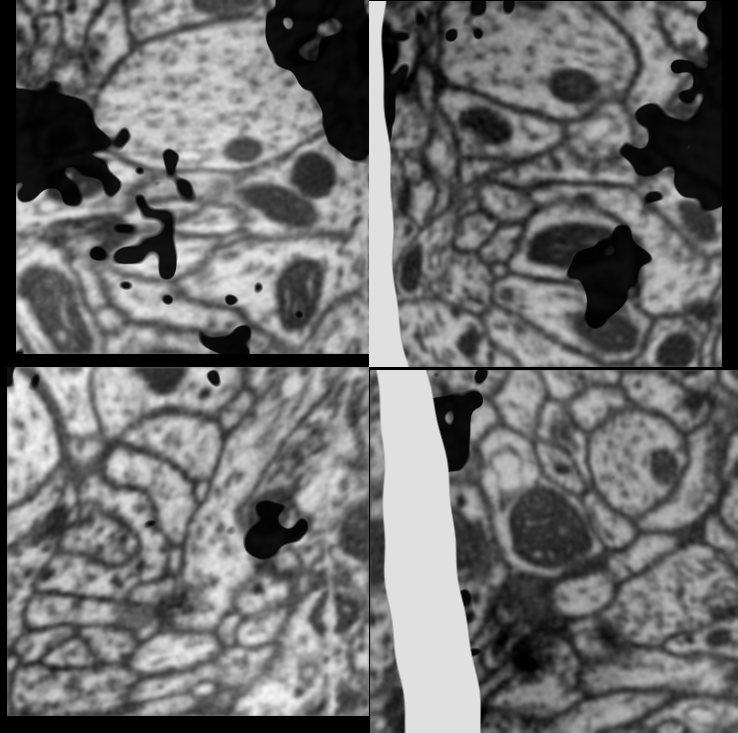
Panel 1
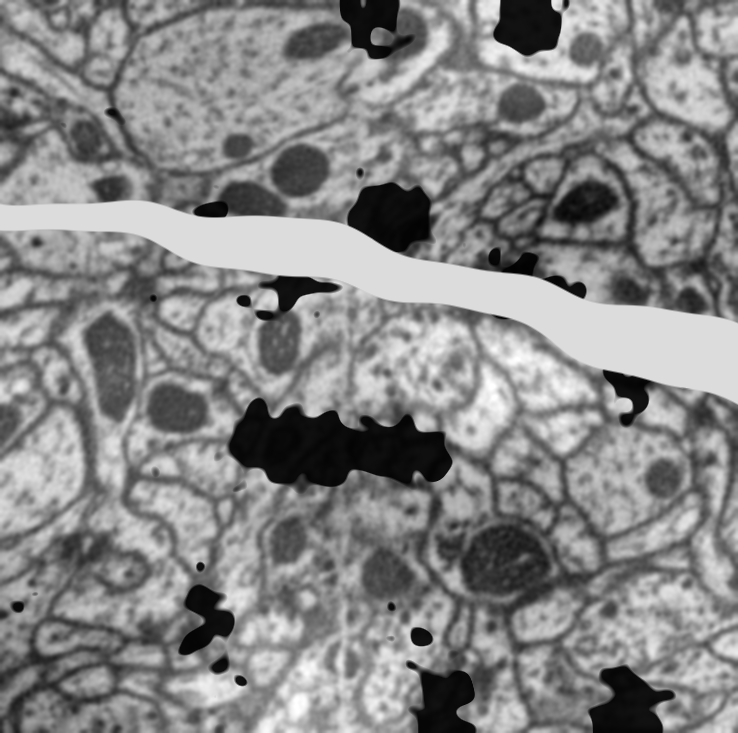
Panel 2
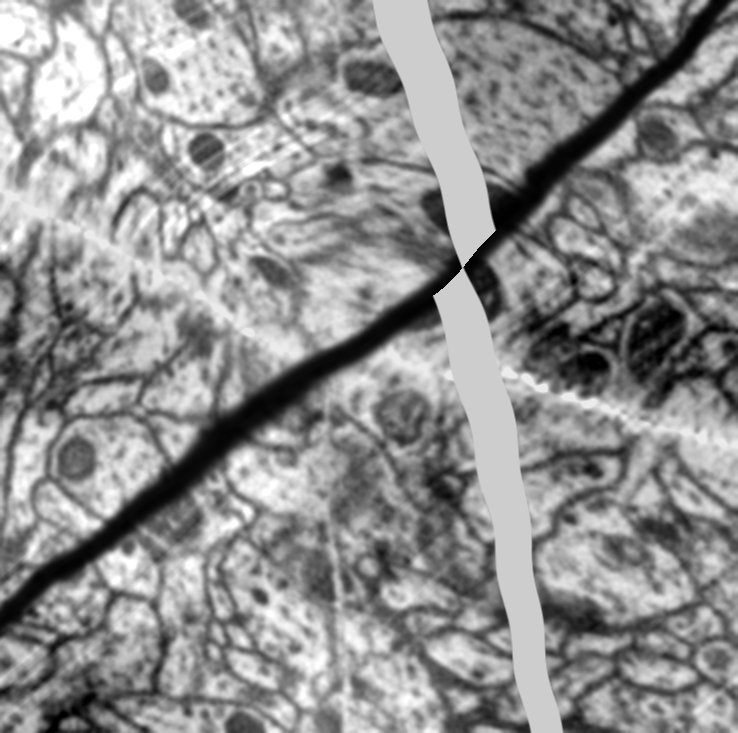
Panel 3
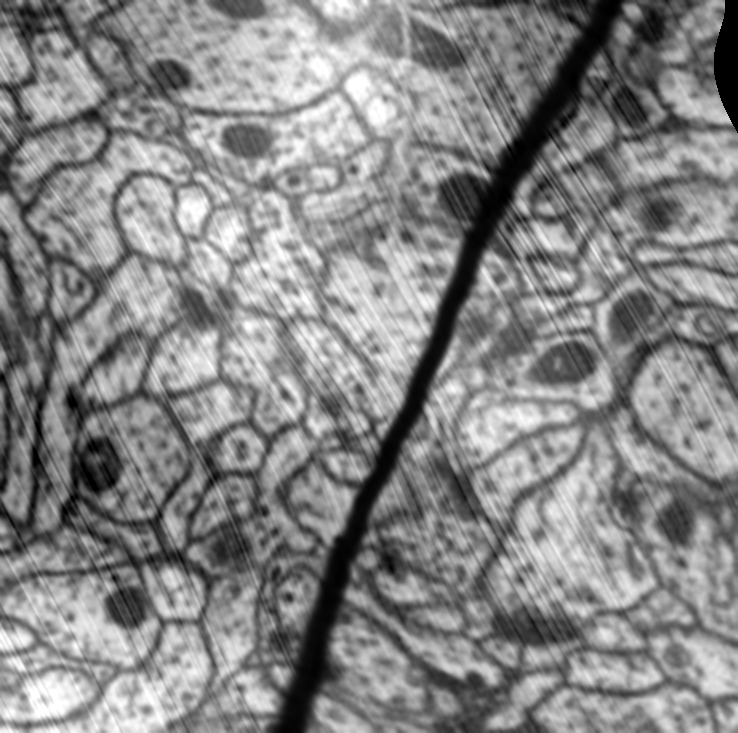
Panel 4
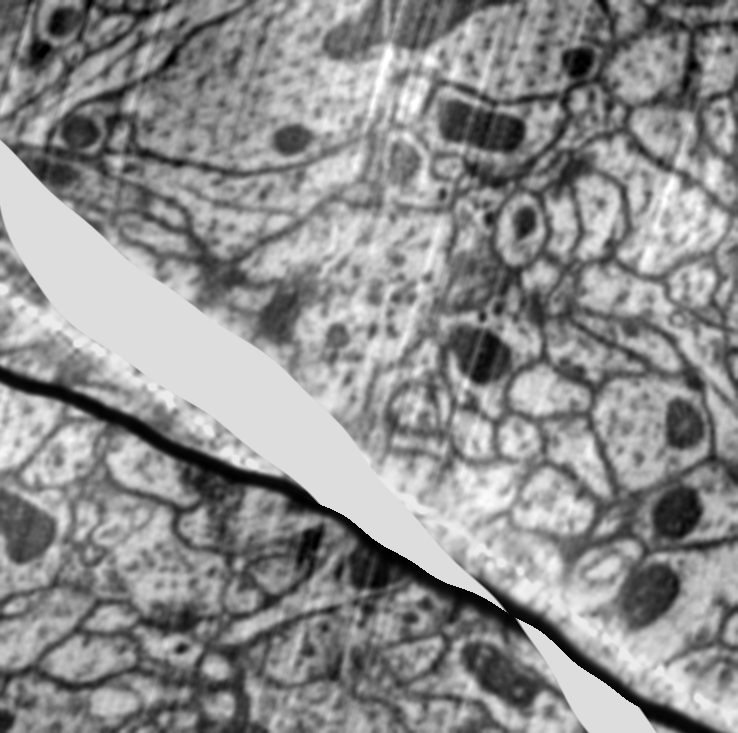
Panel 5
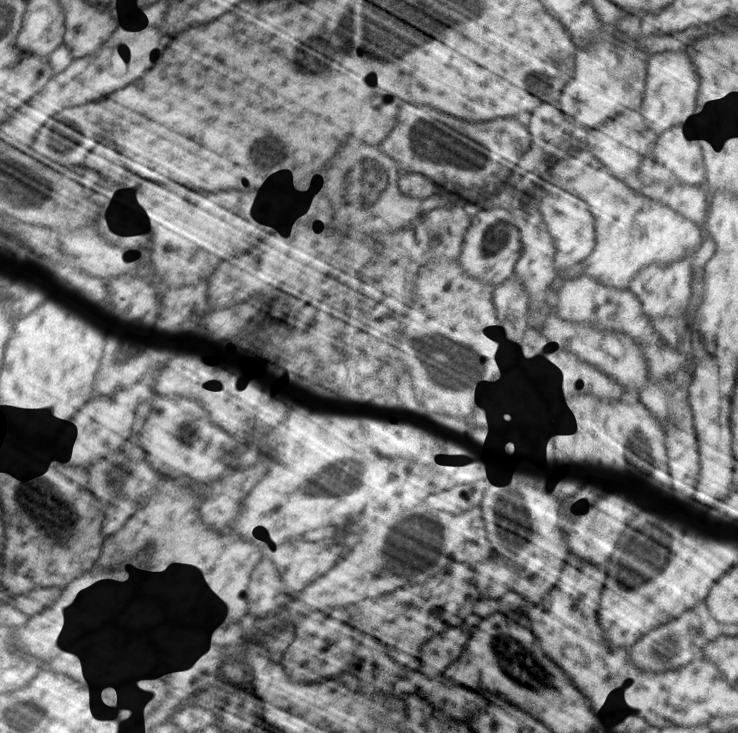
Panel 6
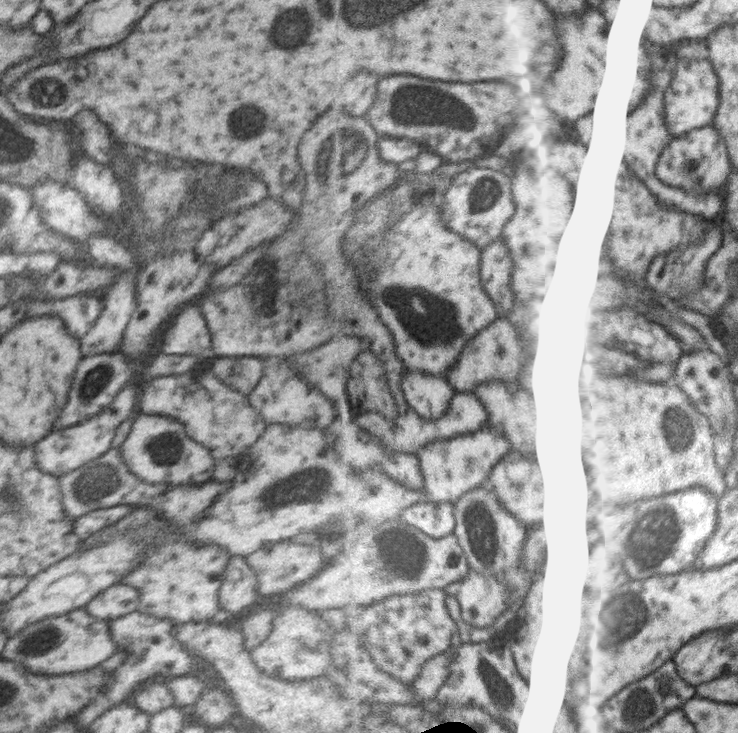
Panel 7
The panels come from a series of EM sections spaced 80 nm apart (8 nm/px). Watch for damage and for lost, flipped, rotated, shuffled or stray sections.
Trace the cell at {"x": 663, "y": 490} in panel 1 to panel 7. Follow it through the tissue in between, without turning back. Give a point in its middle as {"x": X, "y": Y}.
{"x": 645, "y": 439}

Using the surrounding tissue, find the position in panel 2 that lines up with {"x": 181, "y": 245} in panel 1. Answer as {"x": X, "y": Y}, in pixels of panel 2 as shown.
{"x": 195, "y": 299}

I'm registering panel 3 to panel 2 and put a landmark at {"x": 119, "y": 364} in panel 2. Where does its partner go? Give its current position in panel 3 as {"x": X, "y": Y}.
{"x": 645, "y": 342}

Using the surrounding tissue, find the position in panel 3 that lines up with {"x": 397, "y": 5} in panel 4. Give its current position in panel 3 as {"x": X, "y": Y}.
{"x": 330, "y": 40}

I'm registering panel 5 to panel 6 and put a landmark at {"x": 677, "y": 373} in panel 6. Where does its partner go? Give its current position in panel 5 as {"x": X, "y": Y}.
{"x": 711, "y": 346}

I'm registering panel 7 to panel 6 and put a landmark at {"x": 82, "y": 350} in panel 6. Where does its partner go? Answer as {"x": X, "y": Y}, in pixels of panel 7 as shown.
{"x": 54, "y": 382}

